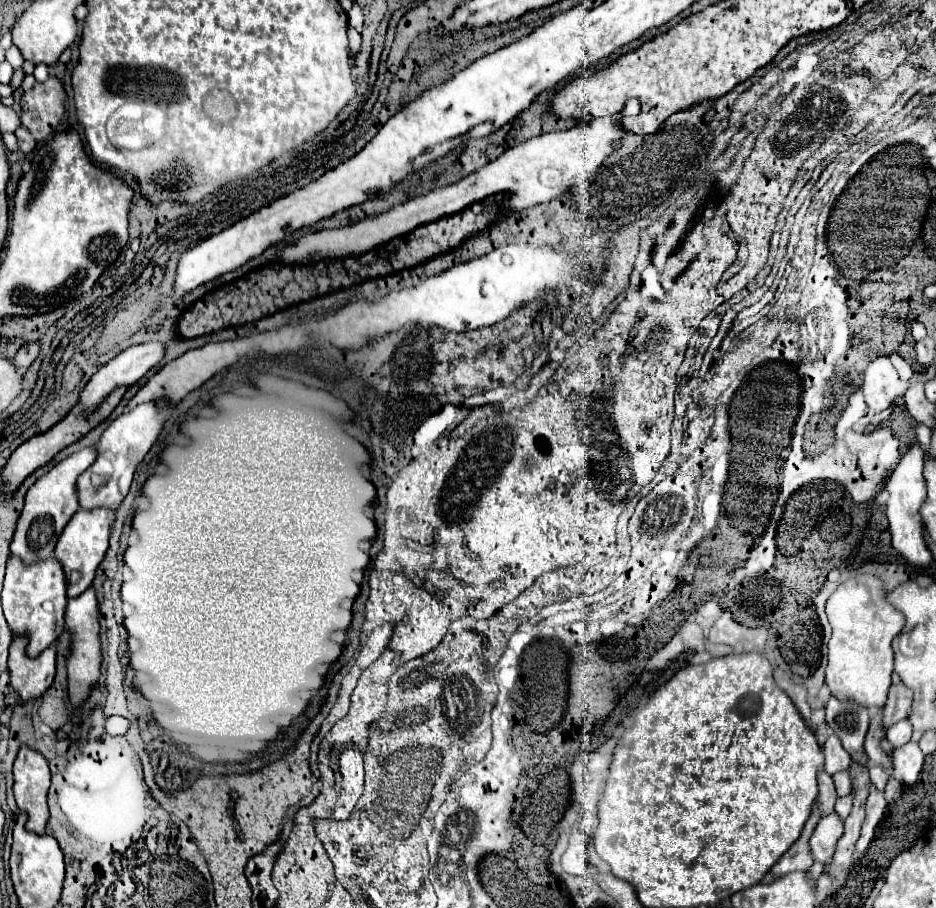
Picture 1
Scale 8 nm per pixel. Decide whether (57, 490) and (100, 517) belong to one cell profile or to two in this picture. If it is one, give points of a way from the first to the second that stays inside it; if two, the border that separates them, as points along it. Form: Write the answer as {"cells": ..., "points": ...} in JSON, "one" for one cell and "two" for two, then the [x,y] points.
{"cells":"two","points":[[54,555],[59,536],[63,533],[73,514],[80,509]]}

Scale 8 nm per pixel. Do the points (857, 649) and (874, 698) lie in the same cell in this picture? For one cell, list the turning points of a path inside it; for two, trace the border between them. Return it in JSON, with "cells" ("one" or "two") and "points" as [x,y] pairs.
{"cells":"one","points":[[863,675]]}

